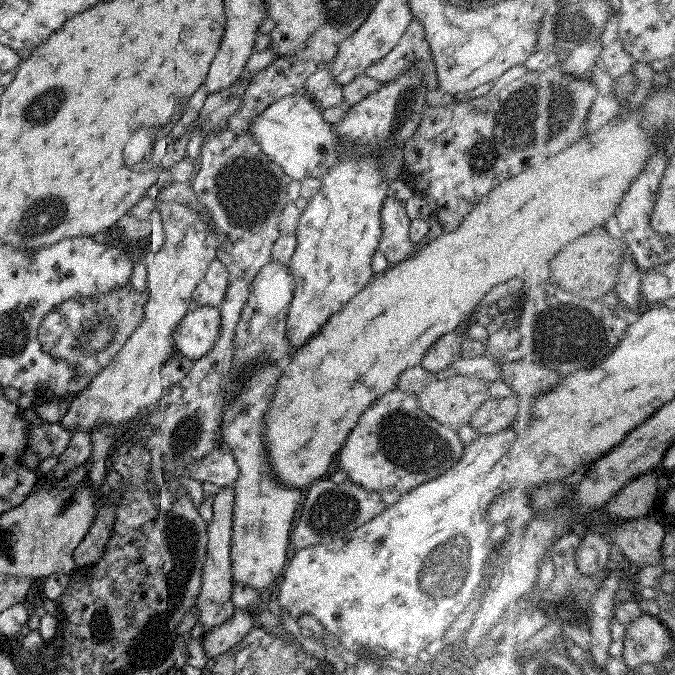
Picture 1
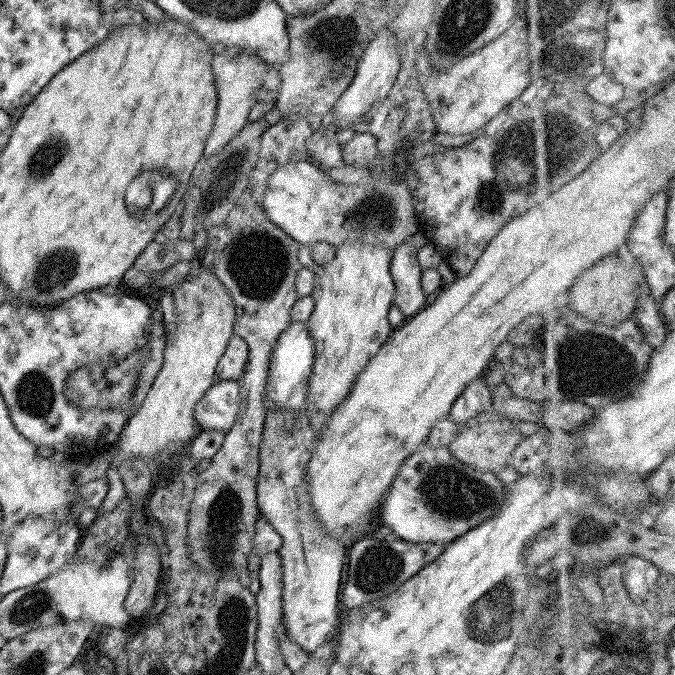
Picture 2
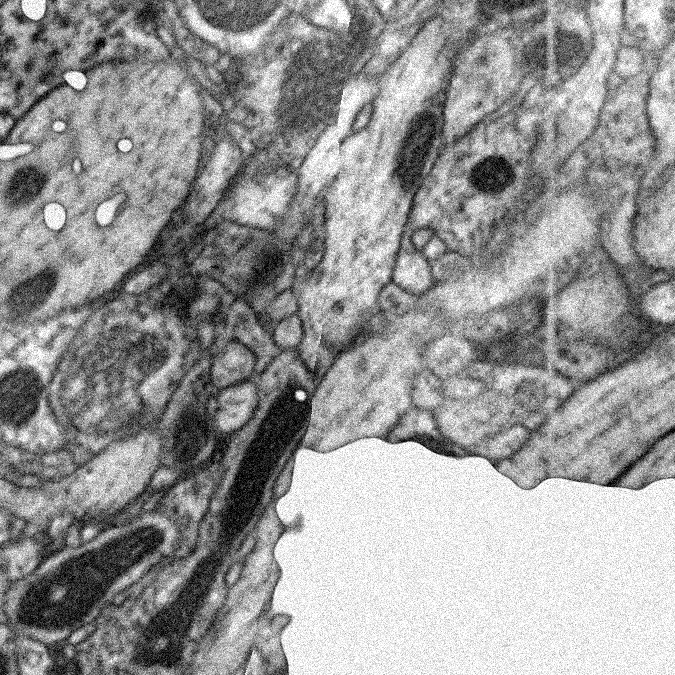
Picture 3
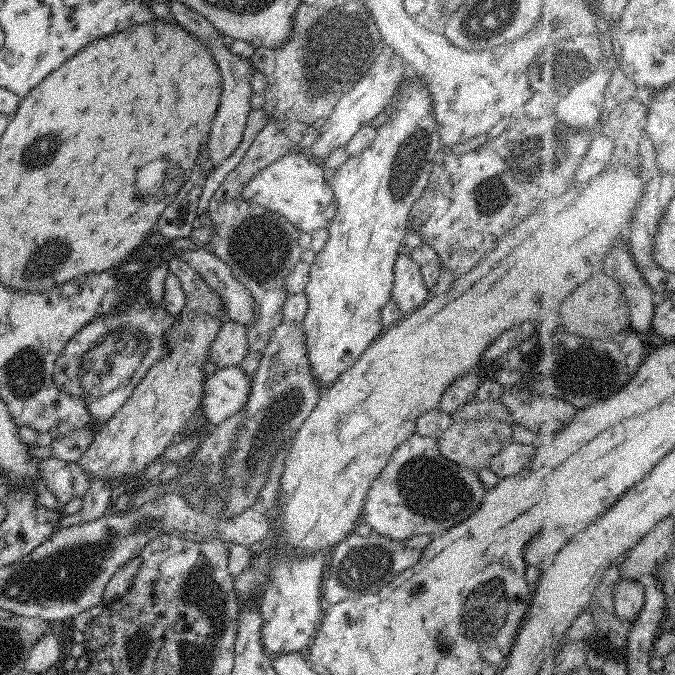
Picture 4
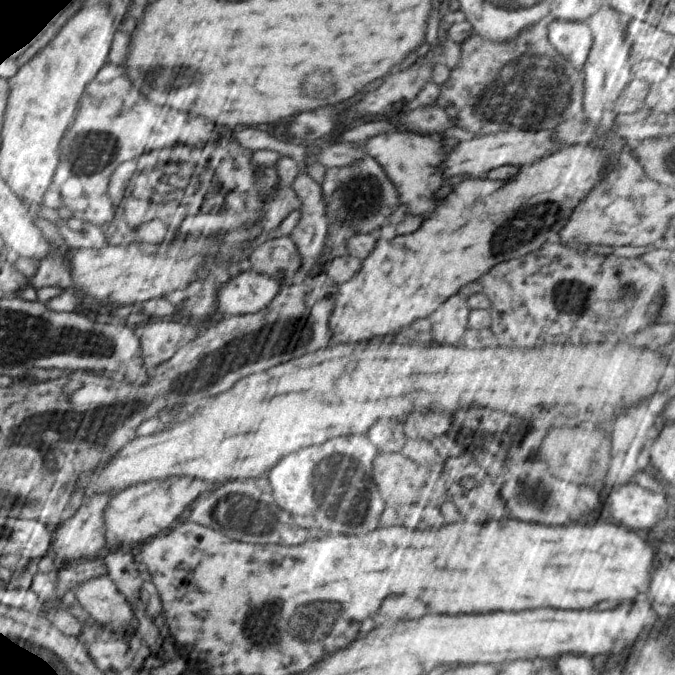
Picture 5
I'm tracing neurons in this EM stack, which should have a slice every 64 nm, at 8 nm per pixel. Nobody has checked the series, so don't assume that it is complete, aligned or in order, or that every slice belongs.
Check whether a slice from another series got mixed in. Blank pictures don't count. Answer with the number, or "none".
none

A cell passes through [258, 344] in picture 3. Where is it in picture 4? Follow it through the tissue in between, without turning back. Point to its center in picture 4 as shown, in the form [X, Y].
[238, 304]

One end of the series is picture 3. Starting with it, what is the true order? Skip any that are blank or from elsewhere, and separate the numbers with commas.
3, 5, 4, 1, 2

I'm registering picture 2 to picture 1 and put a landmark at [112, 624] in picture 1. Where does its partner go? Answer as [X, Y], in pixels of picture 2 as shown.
[169, 671]

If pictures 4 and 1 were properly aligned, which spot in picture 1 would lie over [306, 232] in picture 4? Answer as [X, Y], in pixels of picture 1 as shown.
[297, 176]

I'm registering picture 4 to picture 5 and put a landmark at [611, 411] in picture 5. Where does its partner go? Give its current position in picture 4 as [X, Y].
[591, 259]

